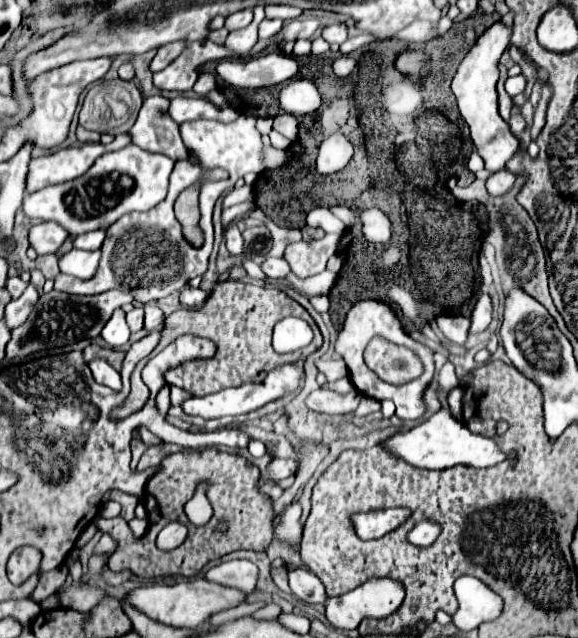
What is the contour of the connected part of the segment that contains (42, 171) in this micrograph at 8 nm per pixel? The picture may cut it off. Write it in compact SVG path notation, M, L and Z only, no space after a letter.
M122 133L122 135L116 135L116 139L108 145L86 143L82 147L66 147L66 149L60 149L56 153L32 159L30 171L28 171L26 191L32 193L32 191L40 191L48 185L58 185L58 183L78 179L94 165L94 161L102 153L122 149L128 143L130 143L130 137L126 137Z

